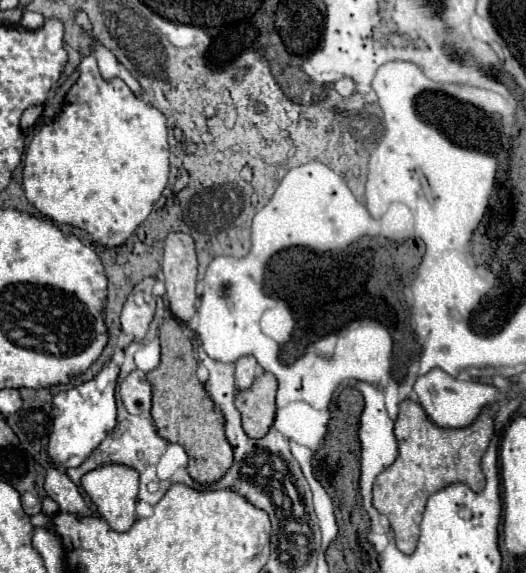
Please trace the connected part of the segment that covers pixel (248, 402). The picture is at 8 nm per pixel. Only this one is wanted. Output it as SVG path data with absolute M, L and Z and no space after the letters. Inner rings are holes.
M270 372L256 376L256 384L248 392L236 394L236 408L242 414L242 426L250 438L262 438L274 422L278 380Z

